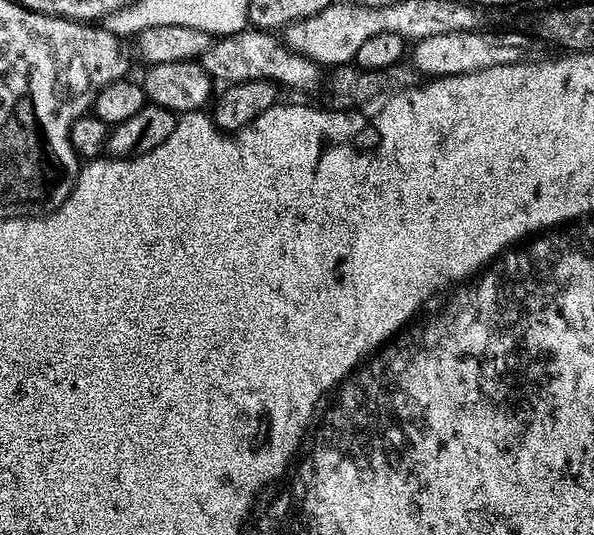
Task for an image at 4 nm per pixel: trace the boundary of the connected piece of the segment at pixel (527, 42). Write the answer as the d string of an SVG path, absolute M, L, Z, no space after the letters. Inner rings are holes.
M454 32L453 34L433 34L431 38L414 41L409 52L409 63L420 77L438 78L473 74L477 70L489 70L489 66L513 66L526 64L540 55L540 45L534 35L523 32Z

